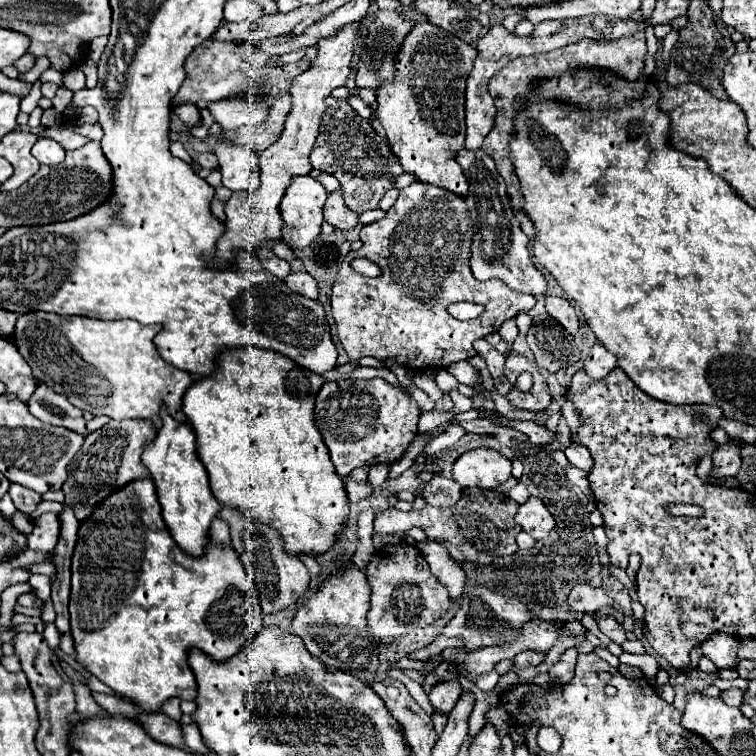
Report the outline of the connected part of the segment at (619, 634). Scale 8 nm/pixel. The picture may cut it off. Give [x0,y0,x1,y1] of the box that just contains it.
[593,612,625,644]

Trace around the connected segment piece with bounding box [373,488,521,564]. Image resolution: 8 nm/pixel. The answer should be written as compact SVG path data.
M465 488L459 502L455 502L451 508L435 508L425 504L421 510L409 512L401 512L397 508L377 512L373 528L377 534L407 534L411 528L421 528L429 540L443 544L457 562L489 564L495 558L509 556L517 550L515 536L521 532L513 520L517 508L519 504L515 500L497 490Z

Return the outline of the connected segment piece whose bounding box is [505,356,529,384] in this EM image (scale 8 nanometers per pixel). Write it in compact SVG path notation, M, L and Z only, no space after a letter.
M521 356L507 358L507 364L505 364L505 376L509 378L509 382L511 382L511 384L515 382L517 374L519 374L519 372L525 372L525 370L529 370L529 366L527 366L527 362L525 362L525 360L521 360Z

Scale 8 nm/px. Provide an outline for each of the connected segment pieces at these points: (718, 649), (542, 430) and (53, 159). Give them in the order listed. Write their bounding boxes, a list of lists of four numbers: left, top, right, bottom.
[[701,632,737,668],[497,416,557,446],[33,138,65,166]]

